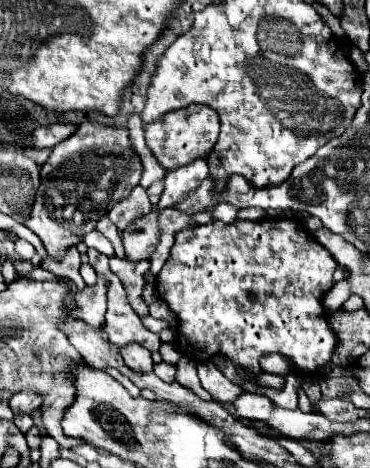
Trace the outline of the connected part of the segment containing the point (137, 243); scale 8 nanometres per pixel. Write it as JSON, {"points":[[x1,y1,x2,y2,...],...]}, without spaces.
{"points":[[157,212,141,216,123,230,121,236,123,236,123,248,127,260,139,262,139,260,147,260,153,254,159,242,157,216,159,216]]}

